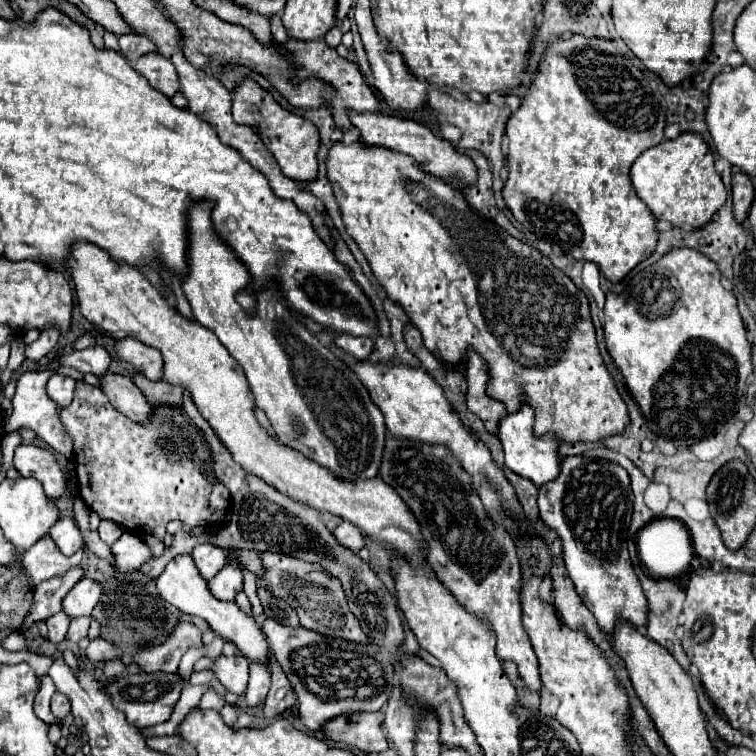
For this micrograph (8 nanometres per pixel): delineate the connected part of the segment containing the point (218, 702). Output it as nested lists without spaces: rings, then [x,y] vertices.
[[[209,690],[201,702],[199,702],[199,708],[213,708],[213,710],[221,710],[225,706],[225,698],[221,698],[215,690]]]

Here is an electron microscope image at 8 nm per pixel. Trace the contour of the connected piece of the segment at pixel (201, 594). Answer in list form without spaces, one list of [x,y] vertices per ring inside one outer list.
[[[179,554],[165,566],[161,576],[157,578],[157,590],[169,604],[179,608],[181,612],[191,614],[191,616],[199,616],[205,622],[209,622],[209,626],[211,626],[211,630],[215,634],[223,636],[225,640],[231,640],[249,660],[267,664],[267,660],[269,660],[269,646],[267,646],[267,640],[265,640],[261,628],[257,626],[257,622],[253,618],[245,616],[235,602],[221,602],[221,600],[217,600],[209,592],[207,582],[197,572],[197,568],[195,568],[195,564],[193,564],[189,554]]]

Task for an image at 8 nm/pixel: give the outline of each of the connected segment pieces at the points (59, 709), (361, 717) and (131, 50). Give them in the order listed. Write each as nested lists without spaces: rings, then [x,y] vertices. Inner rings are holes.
[[[55,692],[53,698],[51,698],[51,712],[53,712],[53,716],[63,720],[69,714],[69,710],[71,710],[69,708],[69,698],[65,694],[61,694],[61,692]]]
[[[361,712],[361,714],[337,716],[329,720],[321,730],[327,740],[345,742],[369,754],[369,752],[385,752],[389,748],[387,738],[381,732],[381,724],[383,724],[383,712],[375,714]]]
[[[121,34],[119,48],[121,48],[121,54],[129,62],[135,62],[139,56],[143,56],[147,52],[153,52],[153,44],[147,42],[147,38],[141,38],[139,34]]]

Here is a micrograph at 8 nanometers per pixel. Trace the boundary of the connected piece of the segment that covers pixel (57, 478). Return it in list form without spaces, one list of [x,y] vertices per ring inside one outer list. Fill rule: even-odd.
[[[19,444],[15,450],[15,470],[25,476],[25,478],[37,478],[43,488],[45,494],[49,498],[59,498],[65,492],[69,494],[77,494],[77,490],[73,488],[73,484],[69,482],[69,476],[63,472],[63,468],[57,464],[55,456],[39,446],[25,446]]]

